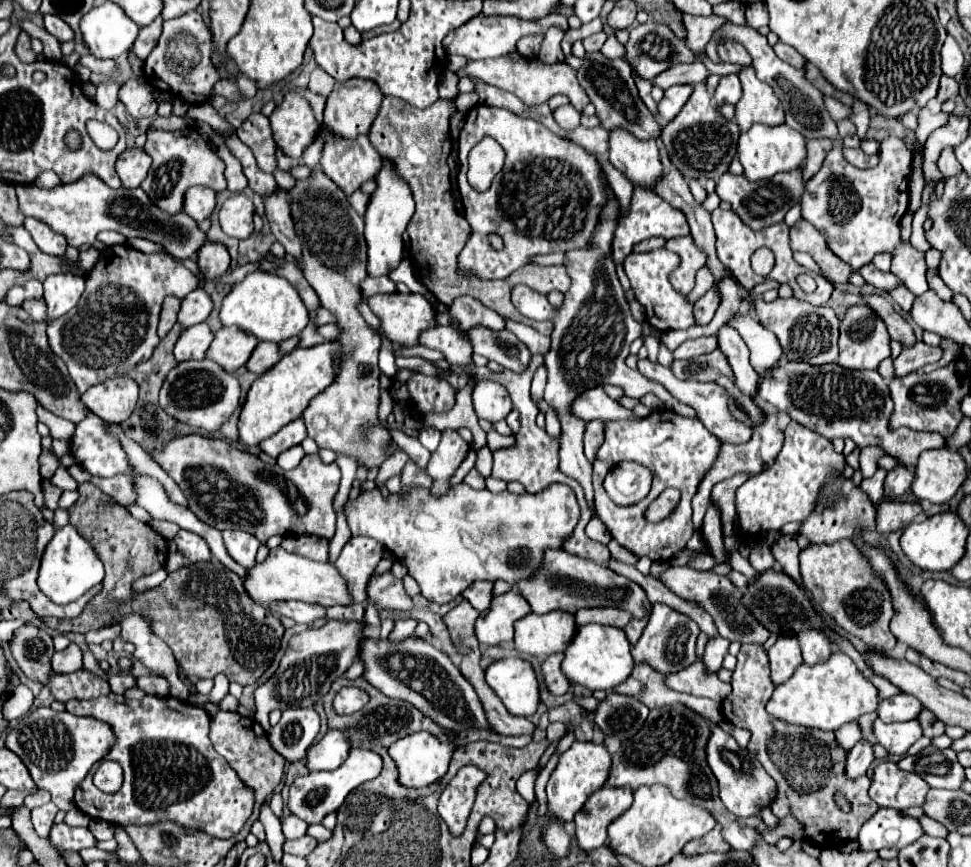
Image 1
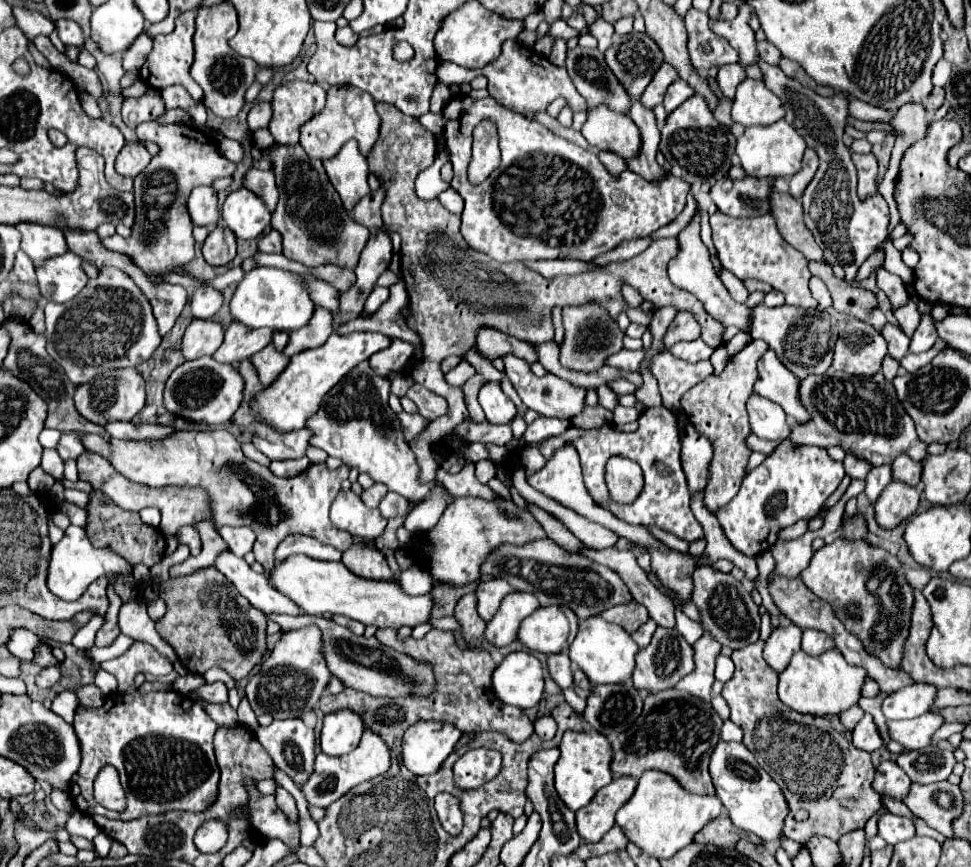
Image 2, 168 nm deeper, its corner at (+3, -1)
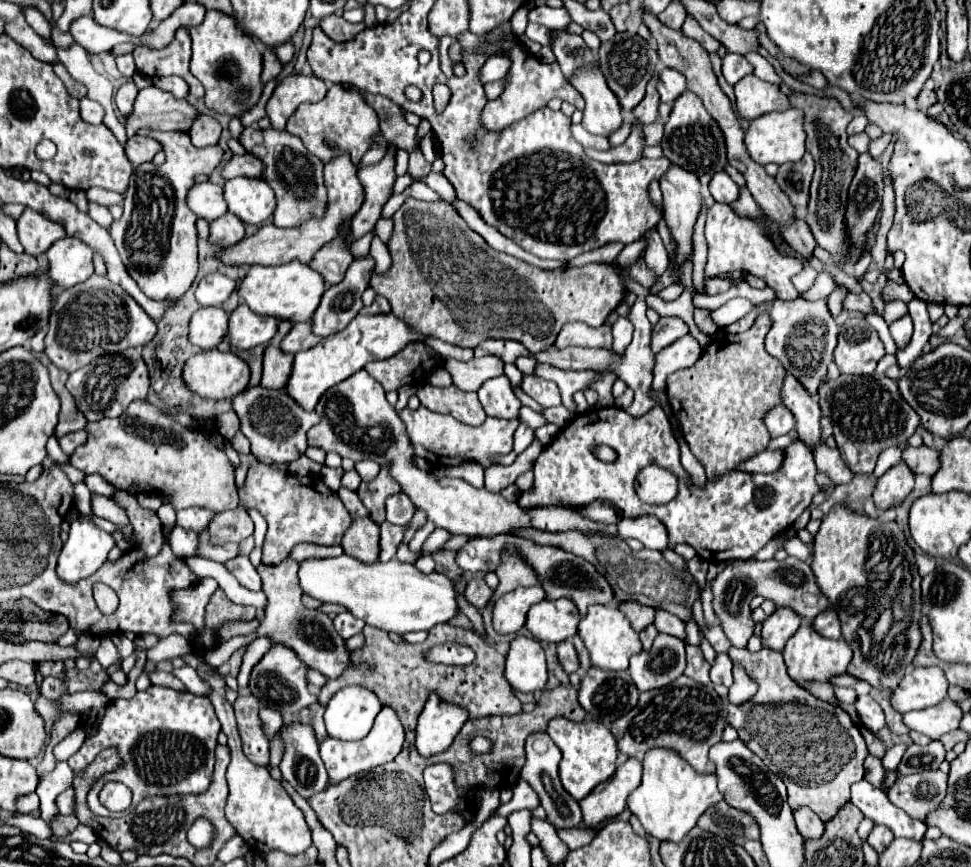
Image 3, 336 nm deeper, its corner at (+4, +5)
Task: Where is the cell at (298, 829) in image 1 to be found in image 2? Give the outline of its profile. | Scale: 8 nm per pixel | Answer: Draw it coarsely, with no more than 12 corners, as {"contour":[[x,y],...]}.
{"contour":[[283,788],[275,790],[279,808],[287,818],[299,818],[295,800]]}

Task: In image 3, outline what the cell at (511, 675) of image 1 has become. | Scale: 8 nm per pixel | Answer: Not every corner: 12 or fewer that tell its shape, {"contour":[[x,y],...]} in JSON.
{"contour":[[516,636],[506,680],[518,692],[546,686],[546,654],[536,638]]}

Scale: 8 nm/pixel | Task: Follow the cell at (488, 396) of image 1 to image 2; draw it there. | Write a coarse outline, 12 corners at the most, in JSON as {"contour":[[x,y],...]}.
{"contour":[[499,382],[481,386],[479,404],[491,424],[507,424],[515,404]]}

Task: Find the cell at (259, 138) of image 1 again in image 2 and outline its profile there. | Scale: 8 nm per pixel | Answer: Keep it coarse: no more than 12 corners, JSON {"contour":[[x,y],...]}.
{"contour":[[221,140],[219,150],[231,162],[241,162],[245,146],[239,140]]}

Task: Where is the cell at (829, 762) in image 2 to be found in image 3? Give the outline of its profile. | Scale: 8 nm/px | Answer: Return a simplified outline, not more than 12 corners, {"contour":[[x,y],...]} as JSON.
{"contour":[[730,648],[760,684],[728,724],[822,820],[868,748],[844,710],[798,688],[780,652]]}

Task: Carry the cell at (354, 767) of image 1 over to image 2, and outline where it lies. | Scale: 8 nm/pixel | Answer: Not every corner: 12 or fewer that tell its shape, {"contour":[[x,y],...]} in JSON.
{"contour":[[367,730],[347,756],[319,754],[301,786],[327,808],[361,782],[385,774],[389,748]]}

